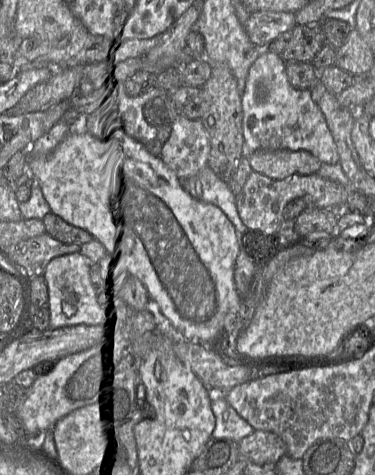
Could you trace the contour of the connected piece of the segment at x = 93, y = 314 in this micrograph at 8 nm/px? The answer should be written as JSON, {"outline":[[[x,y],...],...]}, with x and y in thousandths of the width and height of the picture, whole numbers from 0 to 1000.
{"outline":[[[213,531],[139,543],[120,560],[115,581],[128,602],[131,693],[203,682],[259,684],[299,676],[299,661],[277,653],[256,629],[253,606],[240,587],[240,547]]]}

